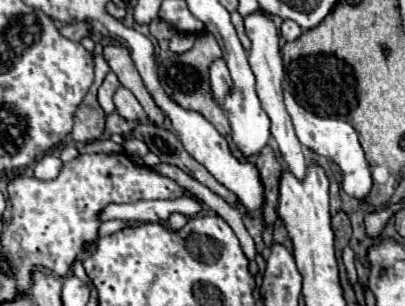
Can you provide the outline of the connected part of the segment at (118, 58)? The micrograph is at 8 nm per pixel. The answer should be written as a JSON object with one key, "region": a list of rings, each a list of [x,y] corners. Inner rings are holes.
{"region":[[[110,44],[110,46],[104,48],[104,58],[106,58],[110,70],[118,76],[120,84],[122,84],[124,88],[128,88],[128,90],[138,98],[138,102],[142,104],[142,108],[144,108],[144,112],[148,114],[150,122],[154,122],[156,126],[162,126],[164,114],[162,114],[162,110],[154,104],[152,96],[148,94],[148,90],[146,90],[146,86],[144,86],[138,70],[136,70],[136,66],[134,66],[130,54],[126,52],[126,48],[120,46],[120,44]]]}

